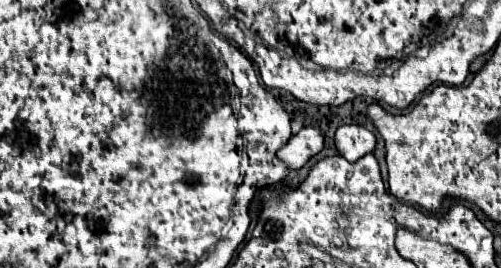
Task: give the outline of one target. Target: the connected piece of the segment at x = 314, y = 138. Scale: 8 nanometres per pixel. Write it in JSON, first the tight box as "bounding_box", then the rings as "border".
{"bounding_box":[278,128,324,170],"border":[[[302,128],[298,134],[294,134],[280,150],[278,158],[282,158],[292,170],[302,168],[312,156],[316,156],[324,148],[324,136],[318,128]]]}

